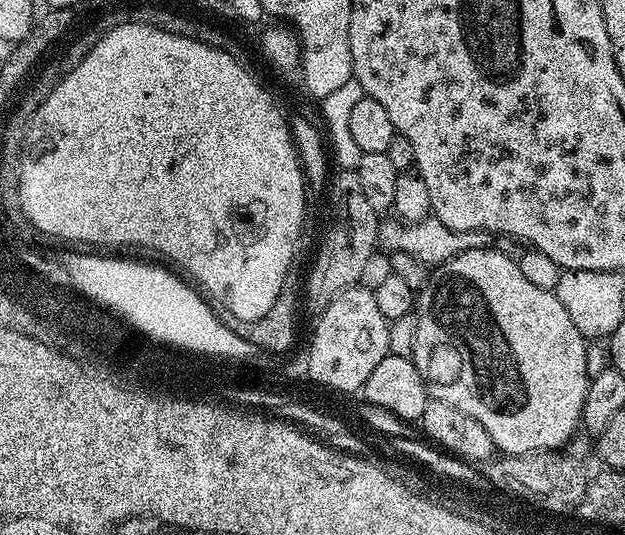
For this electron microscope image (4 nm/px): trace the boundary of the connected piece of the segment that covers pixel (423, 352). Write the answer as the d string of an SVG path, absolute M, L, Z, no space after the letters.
M481 246L478 250L466 250L458 254L445 264L435 265L428 273L428 281L415 297L414 315L416 333L410 359L415 362L416 368L422 374L429 397L446 402L446 406L454 406L454 410L462 410L462 414L474 418L474 422L482 422L482 430L490 434L493 449L499 450L505 456L529 456L532 452L550 452L562 448L577 435L590 381L588 348L584 345L587 344L586 338L578 330L578 326L574 326L569 305L565 301L563 304L554 293L539 288L506 253L499 252L496 248Z

